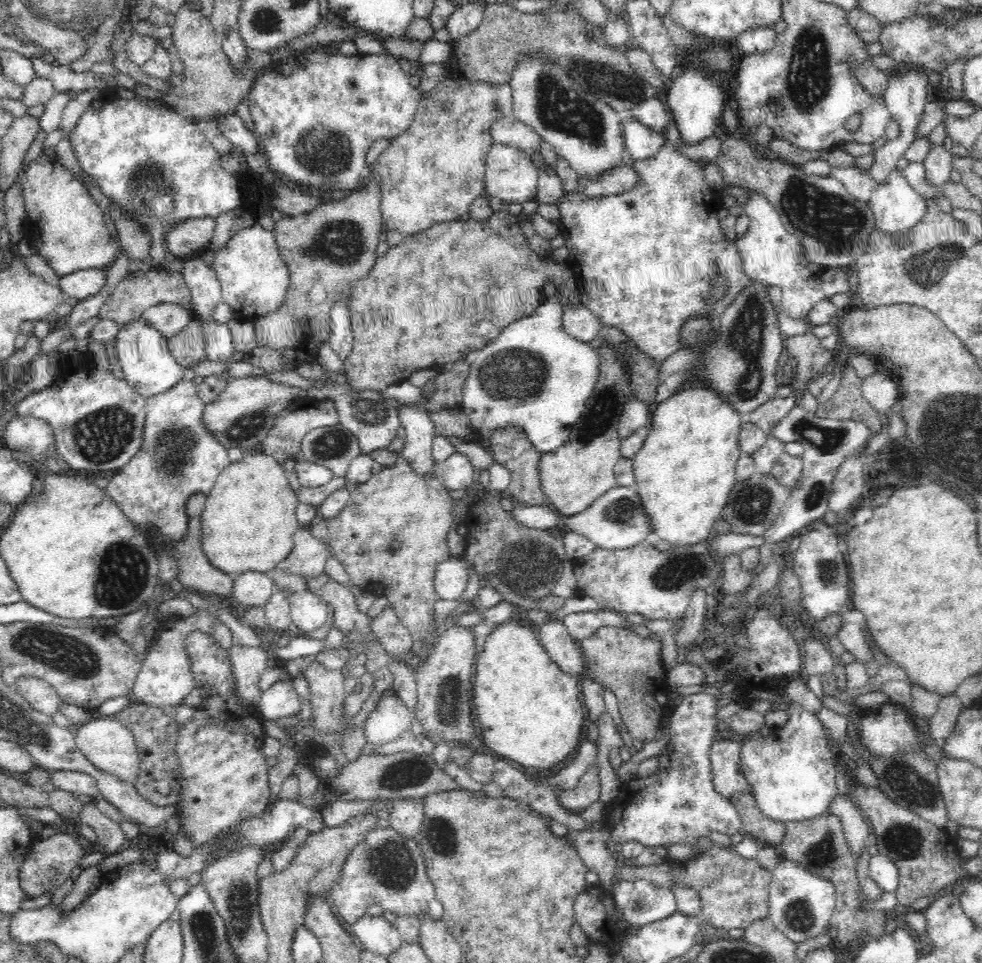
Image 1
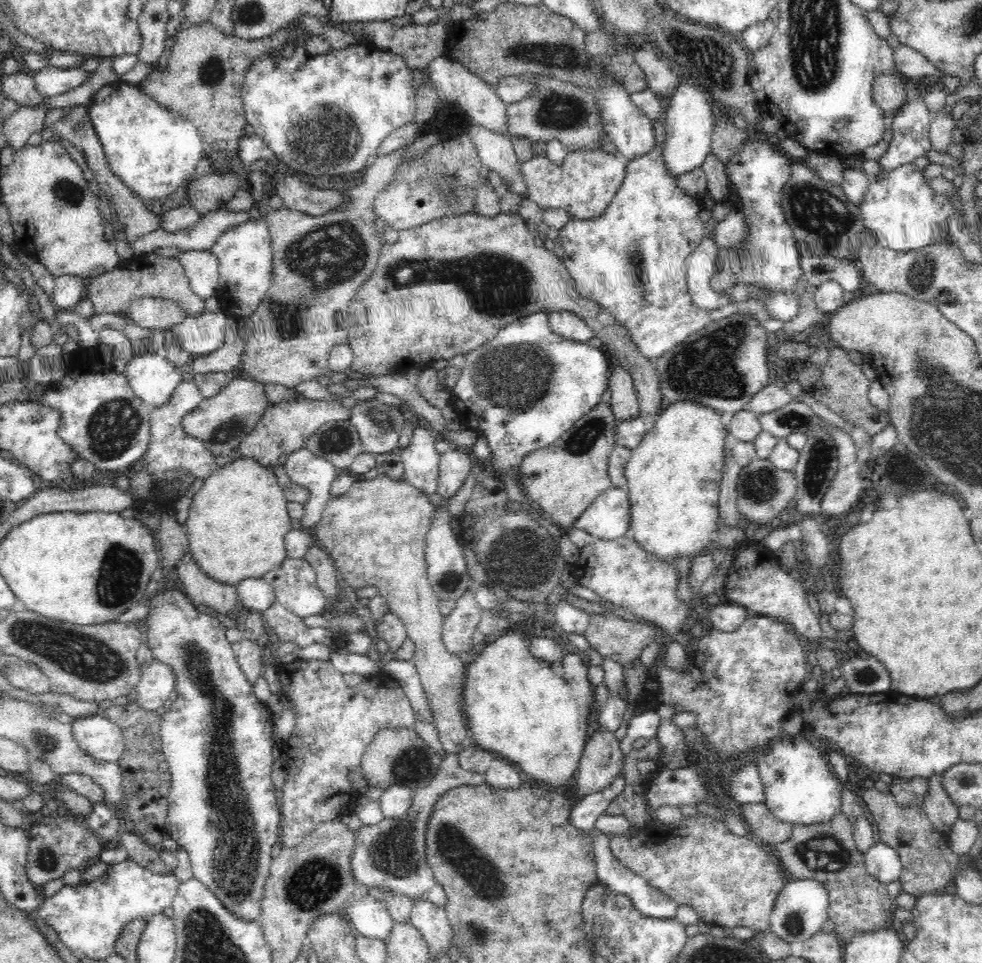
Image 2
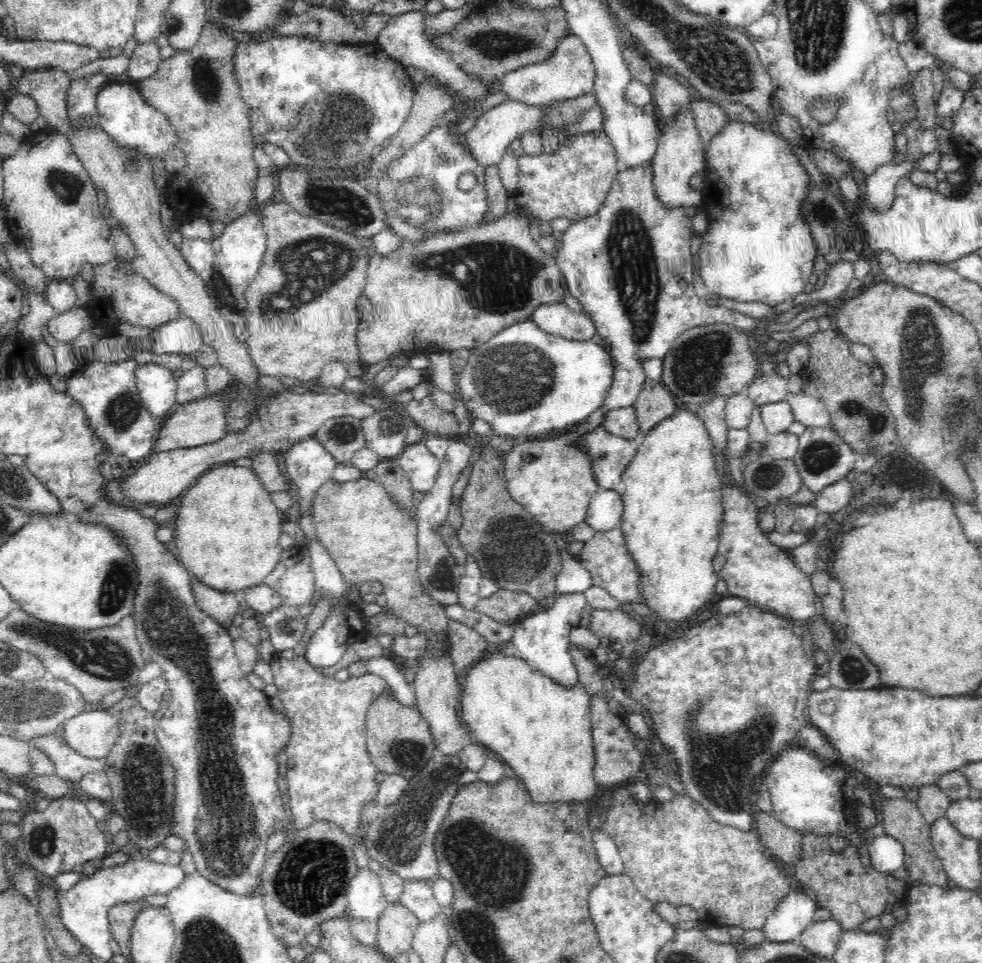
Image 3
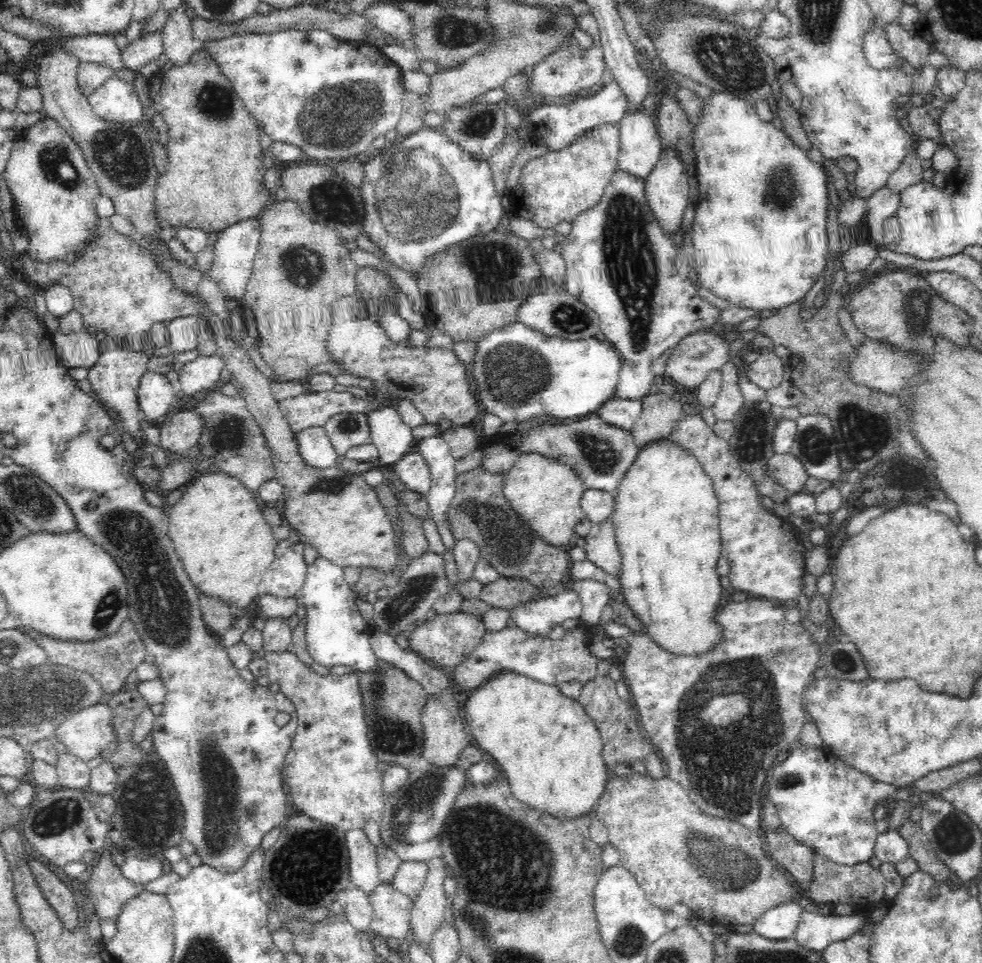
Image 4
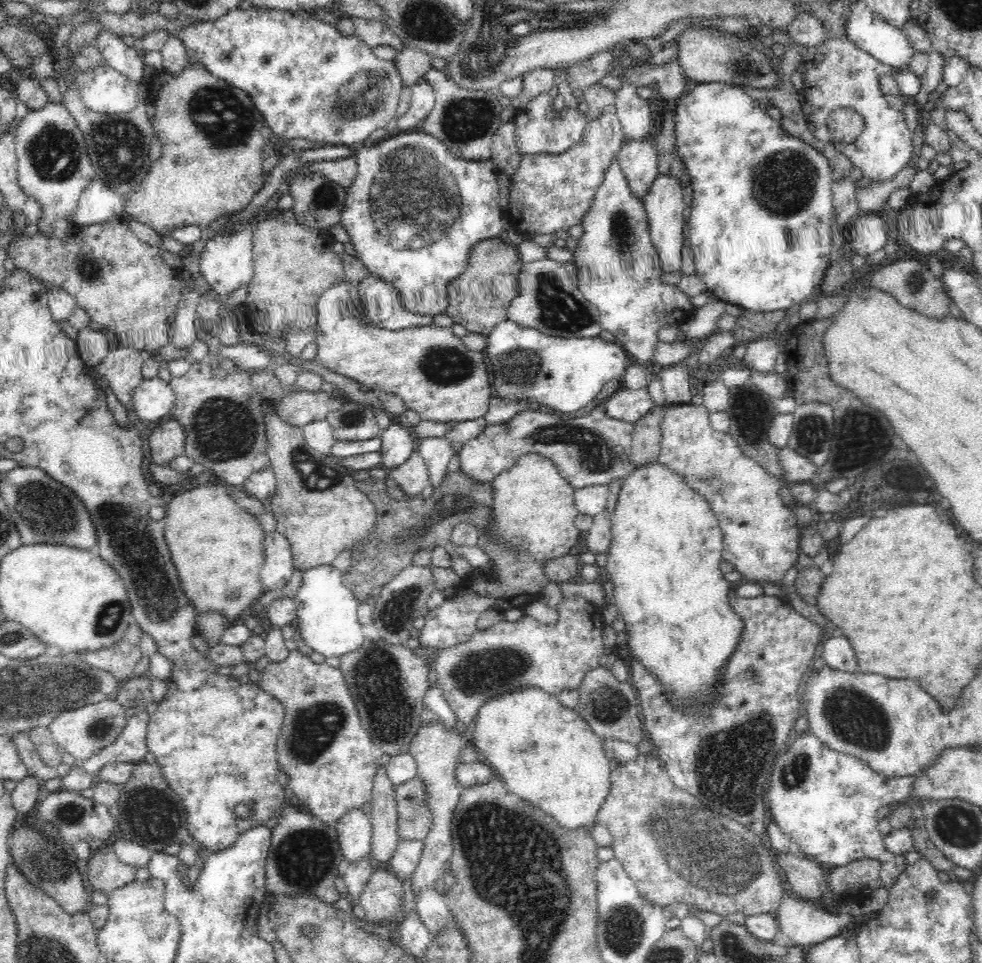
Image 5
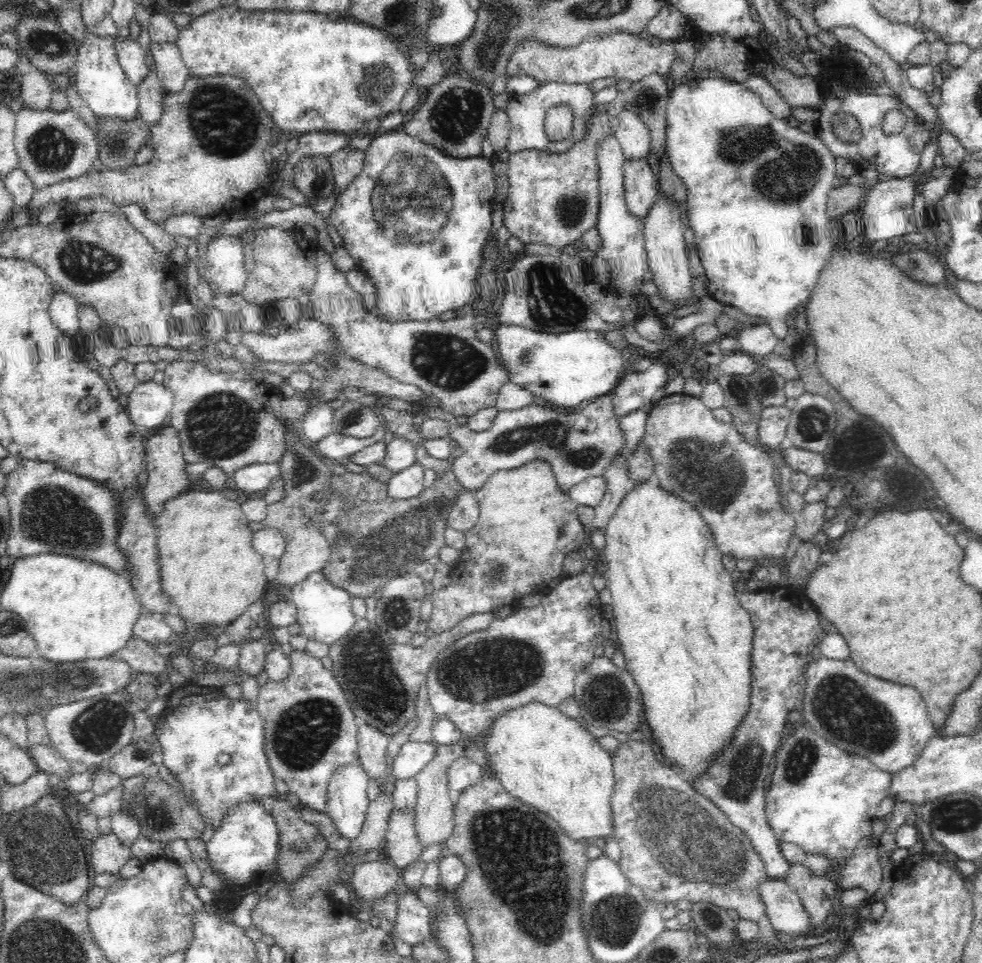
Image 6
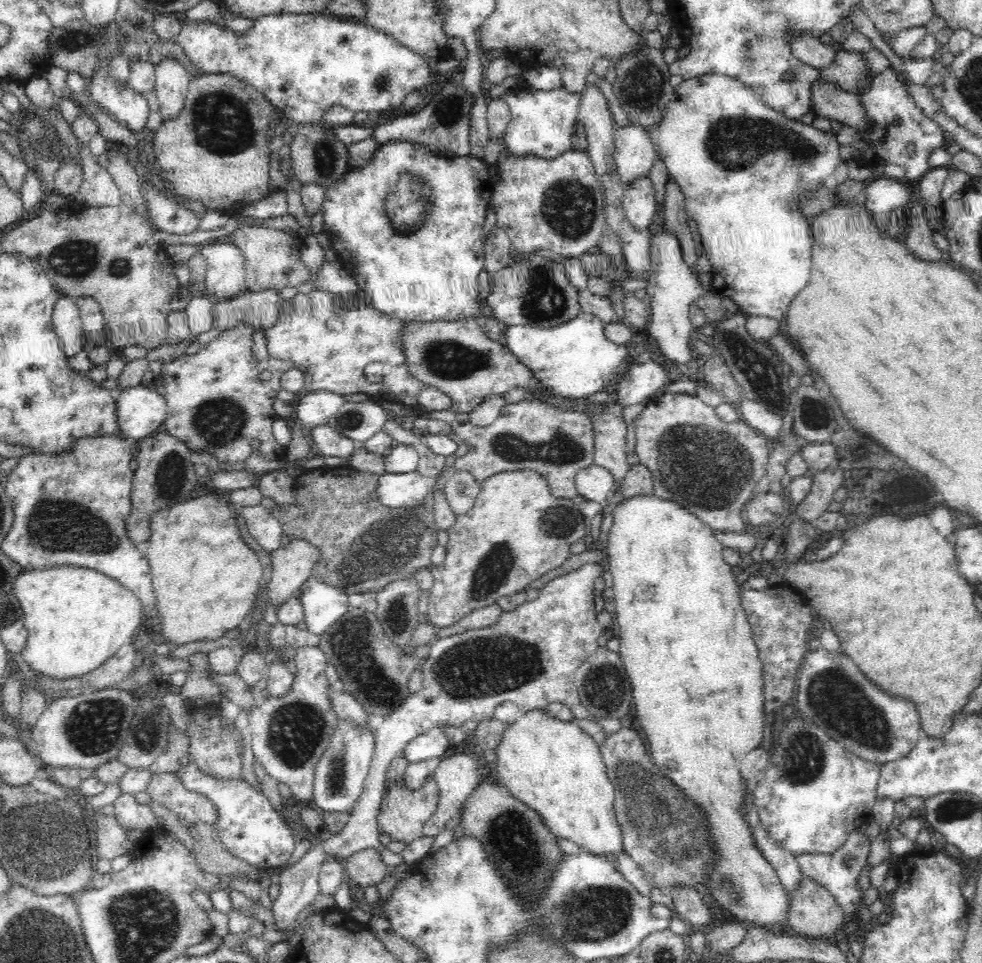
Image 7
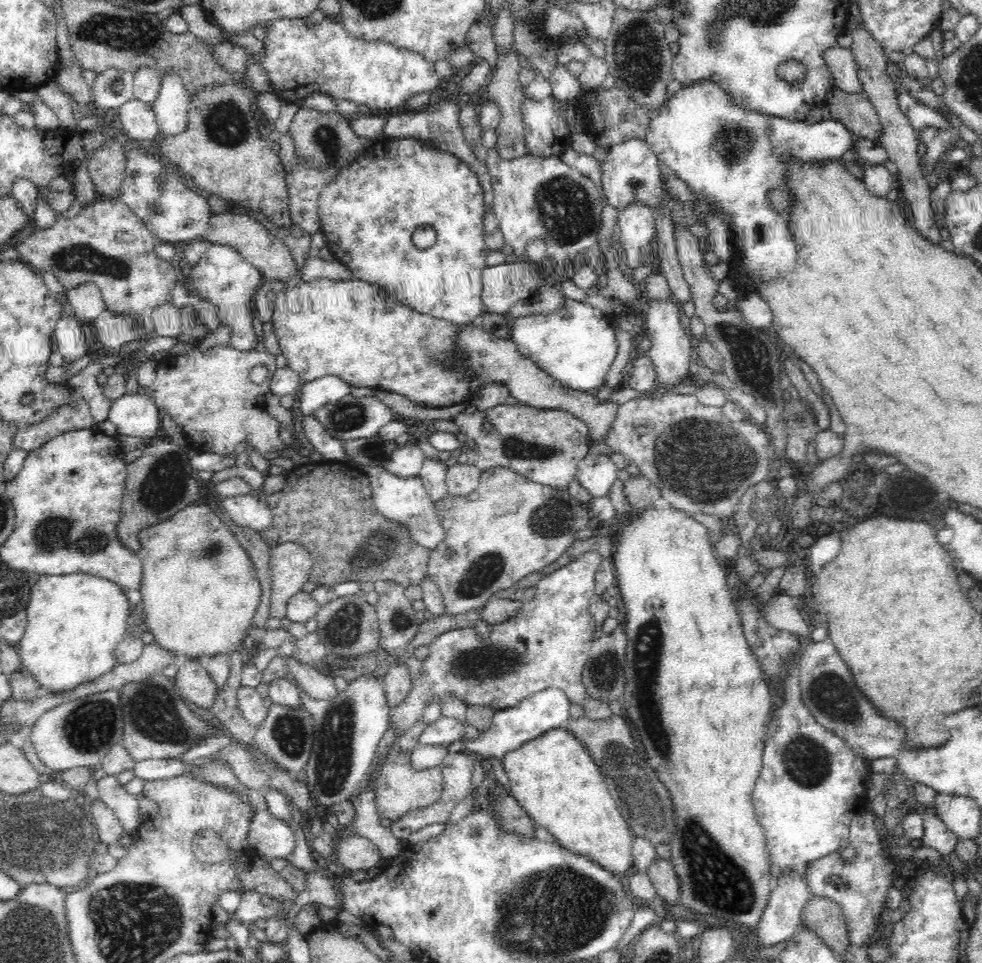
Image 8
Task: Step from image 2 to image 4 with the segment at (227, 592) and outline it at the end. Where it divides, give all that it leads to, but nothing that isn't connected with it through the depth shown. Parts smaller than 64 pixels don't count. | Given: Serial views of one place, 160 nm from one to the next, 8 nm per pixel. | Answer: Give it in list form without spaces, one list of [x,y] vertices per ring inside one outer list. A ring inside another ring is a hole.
[[[199,593],[199,605],[202,611],[202,618],[210,633],[221,637],[228,628],[235,625],[235,619],[230,612],[230,605],[226,602],[204,593]]]

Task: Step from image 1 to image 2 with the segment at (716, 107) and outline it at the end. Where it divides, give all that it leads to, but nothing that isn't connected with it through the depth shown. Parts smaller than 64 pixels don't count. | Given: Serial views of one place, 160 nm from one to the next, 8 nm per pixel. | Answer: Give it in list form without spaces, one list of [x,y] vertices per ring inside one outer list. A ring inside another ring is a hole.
[[[682,81],[673,97],[665,105],[663,122],[666,138],[663,143],[659,143],[663,168],[666,168],[670,176],[677,177],[700,167],[705,158],[709,156],[711,152],[710,134],[714,128],[714,118],[709,95],[694,82]]]

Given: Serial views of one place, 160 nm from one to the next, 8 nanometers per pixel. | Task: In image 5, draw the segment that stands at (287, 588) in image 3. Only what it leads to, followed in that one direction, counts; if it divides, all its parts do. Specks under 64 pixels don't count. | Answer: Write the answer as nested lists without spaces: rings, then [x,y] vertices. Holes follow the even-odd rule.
[[[278,531],[268,532],[262,540],[264,564],[260,574],[264,591],[284,588],[292,575],[290,541]]]

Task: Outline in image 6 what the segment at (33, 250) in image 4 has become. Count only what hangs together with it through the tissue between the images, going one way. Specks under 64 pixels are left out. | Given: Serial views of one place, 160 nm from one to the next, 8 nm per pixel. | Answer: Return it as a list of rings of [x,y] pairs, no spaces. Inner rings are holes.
[[[24,106],[17,107],[14,146],[19,169],[26,173],[36,189],[87,174],[94,160],[98,159],[99,151],[93,130],[71,108],[58,112],[54,109],[32,110]]]

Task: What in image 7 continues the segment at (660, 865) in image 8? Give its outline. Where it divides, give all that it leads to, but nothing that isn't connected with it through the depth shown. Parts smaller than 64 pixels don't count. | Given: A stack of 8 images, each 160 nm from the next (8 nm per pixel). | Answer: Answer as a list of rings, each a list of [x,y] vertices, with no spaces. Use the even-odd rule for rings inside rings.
[[[682,883],[670,887],[670,895],[676,907],[674,914],[690,926],[700,928],[700,926],[714,924],[716,914],[706,905],[696,888],[685,886],[685,883]]]

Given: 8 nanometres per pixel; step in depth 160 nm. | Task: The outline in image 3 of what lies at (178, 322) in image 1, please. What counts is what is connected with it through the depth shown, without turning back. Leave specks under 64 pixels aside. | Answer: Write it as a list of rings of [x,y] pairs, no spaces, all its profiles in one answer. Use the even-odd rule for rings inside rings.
[[[112,255],[107,262],[99,263],[94,268],[89,284],[91,300],[88,306],[84,307],[93,317],[95,325],[104,329],[108,335],[115,332],[115,329],[121,321],[135,326],[135,329],[144,327],[152,330],[173,322],[180,317],[181,310],[178,307],[178,303],[170,298],[169,295],[166,295],[164,291],[158,291],[157,288],[148,281],[145,275],[138,273],[136,269],[132,269],[132,262],[127,262],[119,255]]]

